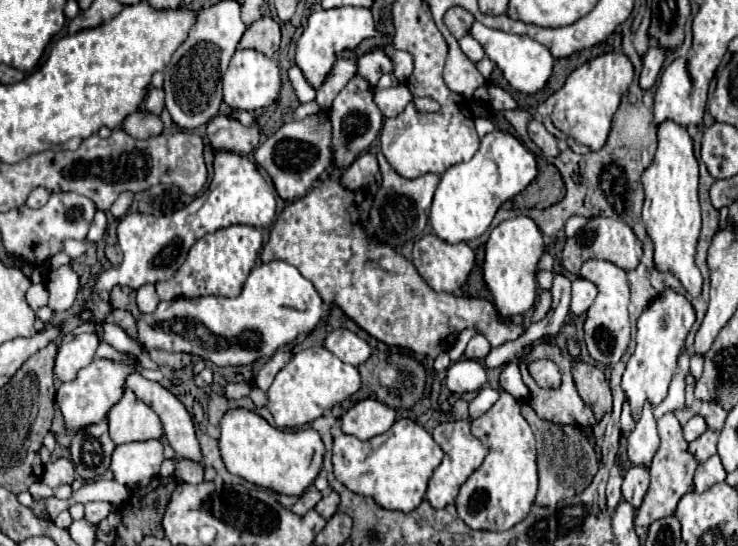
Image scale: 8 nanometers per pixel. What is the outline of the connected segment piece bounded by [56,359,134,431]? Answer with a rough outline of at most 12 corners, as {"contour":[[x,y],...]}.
{"contour":[[94,359],[56,391],[68,429],[102,421],[132,365]]}

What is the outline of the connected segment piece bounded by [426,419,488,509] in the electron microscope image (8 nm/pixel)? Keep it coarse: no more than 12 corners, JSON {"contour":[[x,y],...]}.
{"contour":[[468,421],[432,431],[444,459],[426,499],[434,509],[454,503],[460,485],[482,465],[484,445]]}

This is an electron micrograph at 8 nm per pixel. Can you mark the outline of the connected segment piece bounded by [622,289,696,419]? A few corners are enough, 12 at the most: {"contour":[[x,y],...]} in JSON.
{"contour":[[664,289],[638,317],[622,389],[640,417],[668,395],[696,321],[692,303]]}

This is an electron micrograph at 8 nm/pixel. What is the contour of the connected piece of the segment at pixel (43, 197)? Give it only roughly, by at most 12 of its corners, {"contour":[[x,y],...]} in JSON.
{"contour":[[44,187],[28,195],[26,205],[38,209],[48,201],[50,191]]}

